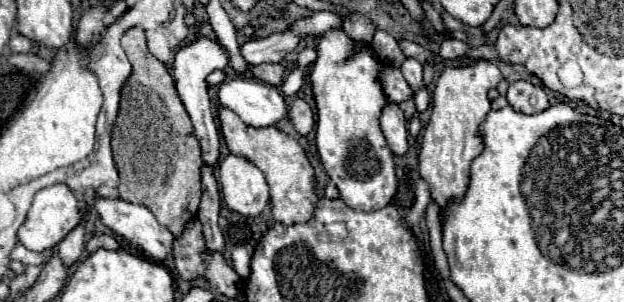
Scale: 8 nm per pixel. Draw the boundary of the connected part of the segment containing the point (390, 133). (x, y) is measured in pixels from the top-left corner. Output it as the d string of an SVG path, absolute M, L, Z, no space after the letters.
M392 100L386 102L386 106L382 108L380 126L392 152L402 156L408 150L408 130L406 130L406 118L396 102Z

